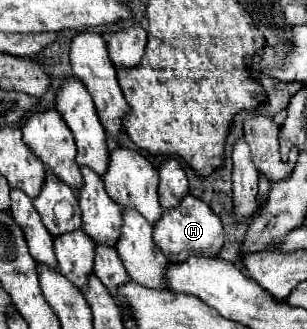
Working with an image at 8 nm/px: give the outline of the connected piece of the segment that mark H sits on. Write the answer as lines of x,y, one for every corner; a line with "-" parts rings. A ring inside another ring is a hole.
186,196
180,206
164,210
158,224
154,224
154,242
172,264
180,264
190,256
216,258
222,248
222,222
206,202
194,196

